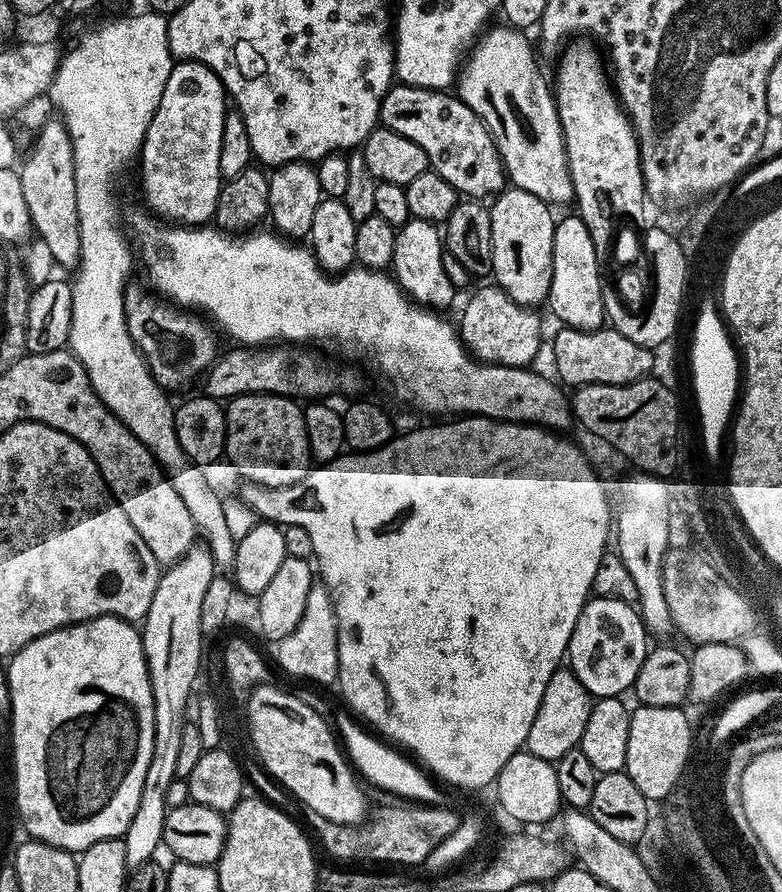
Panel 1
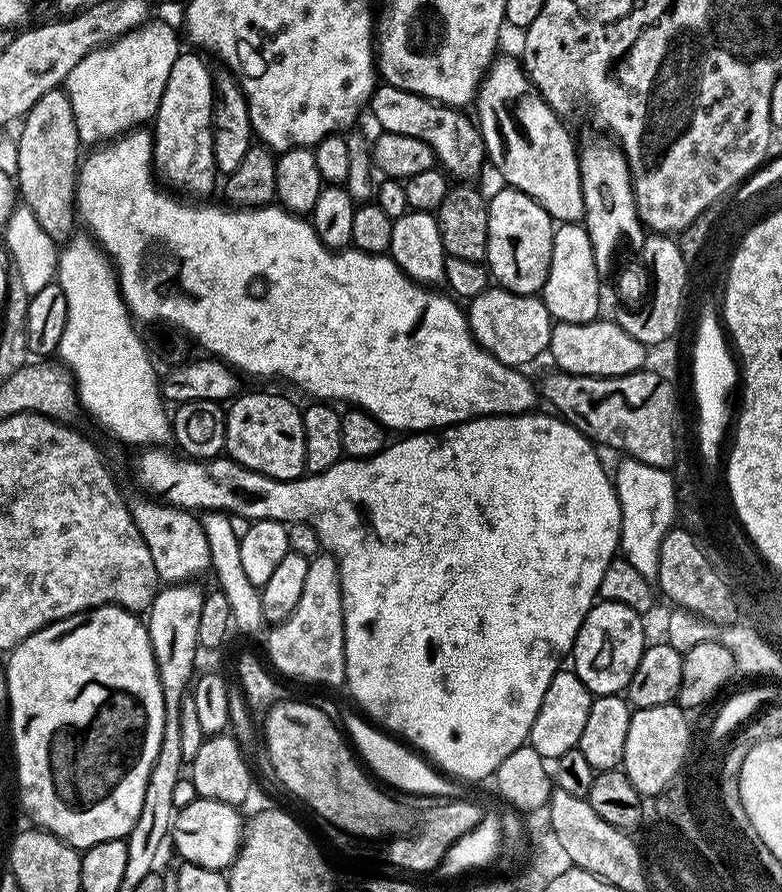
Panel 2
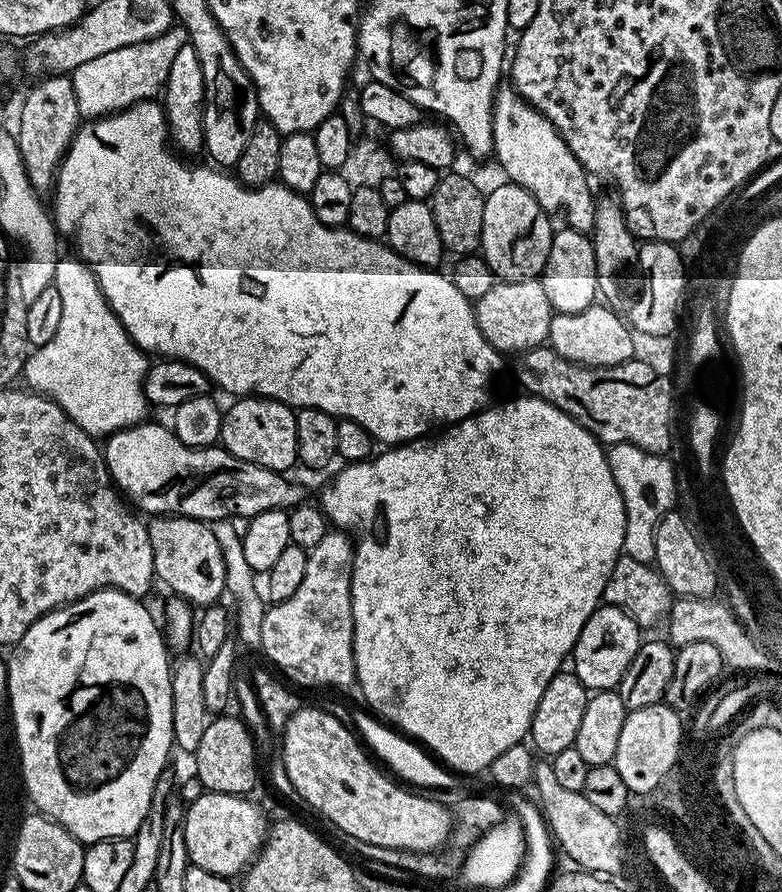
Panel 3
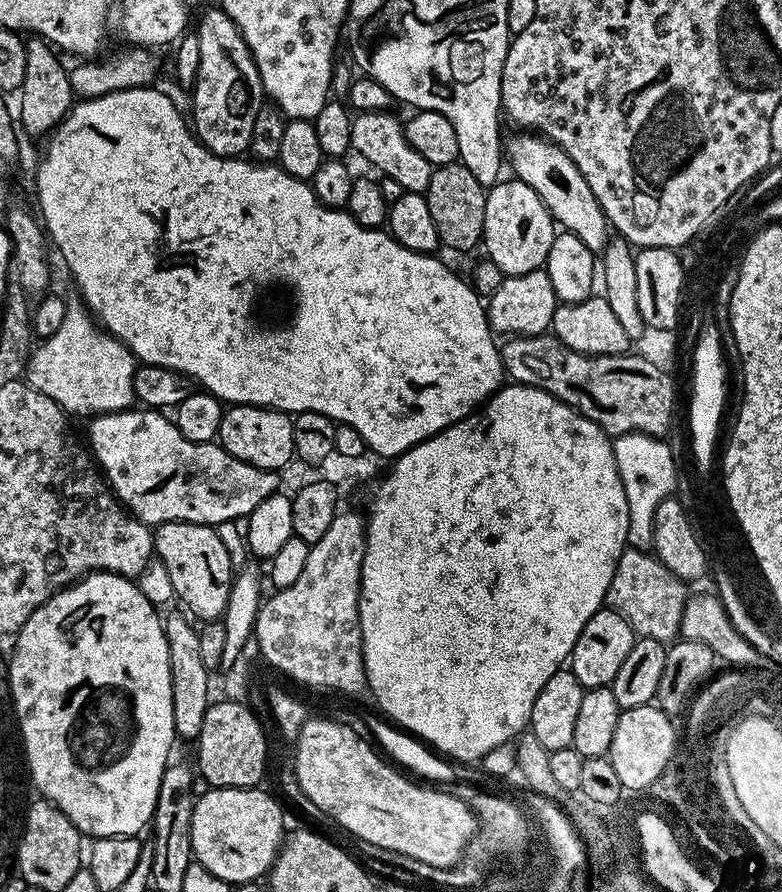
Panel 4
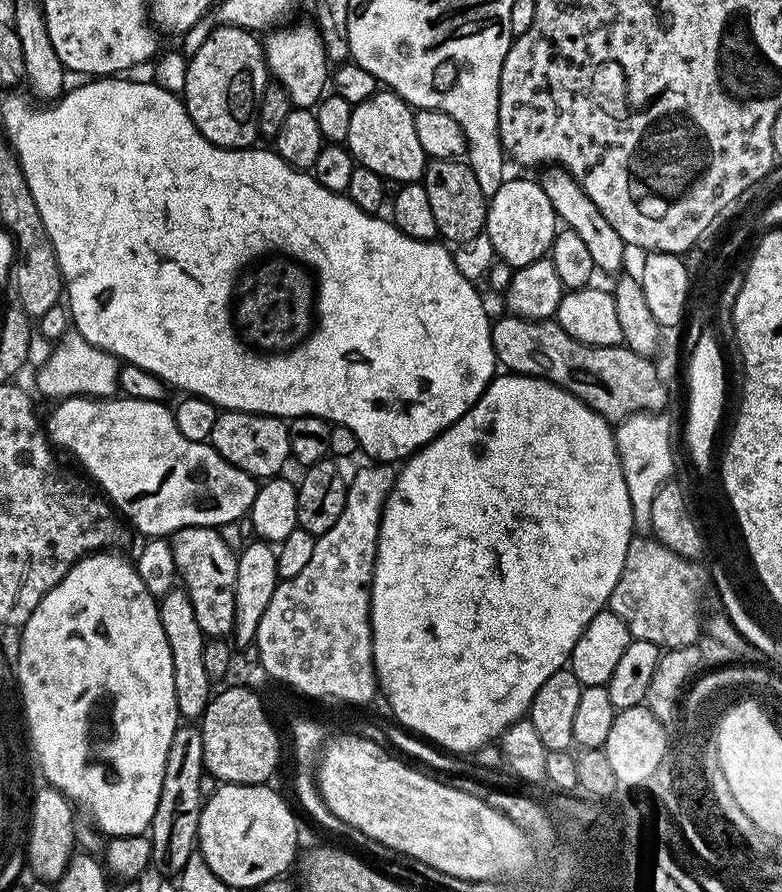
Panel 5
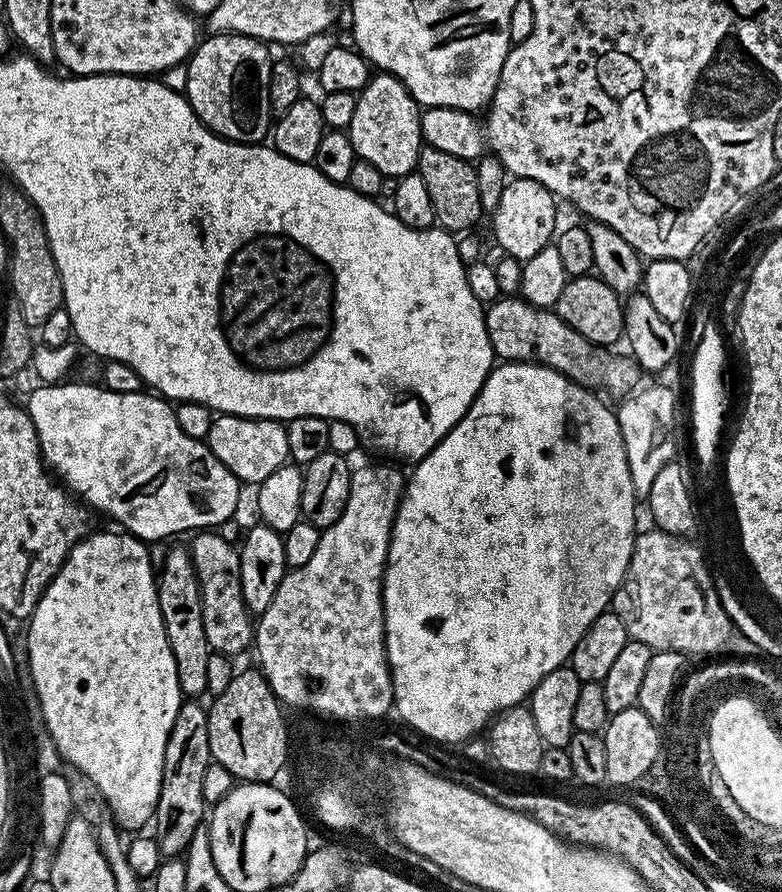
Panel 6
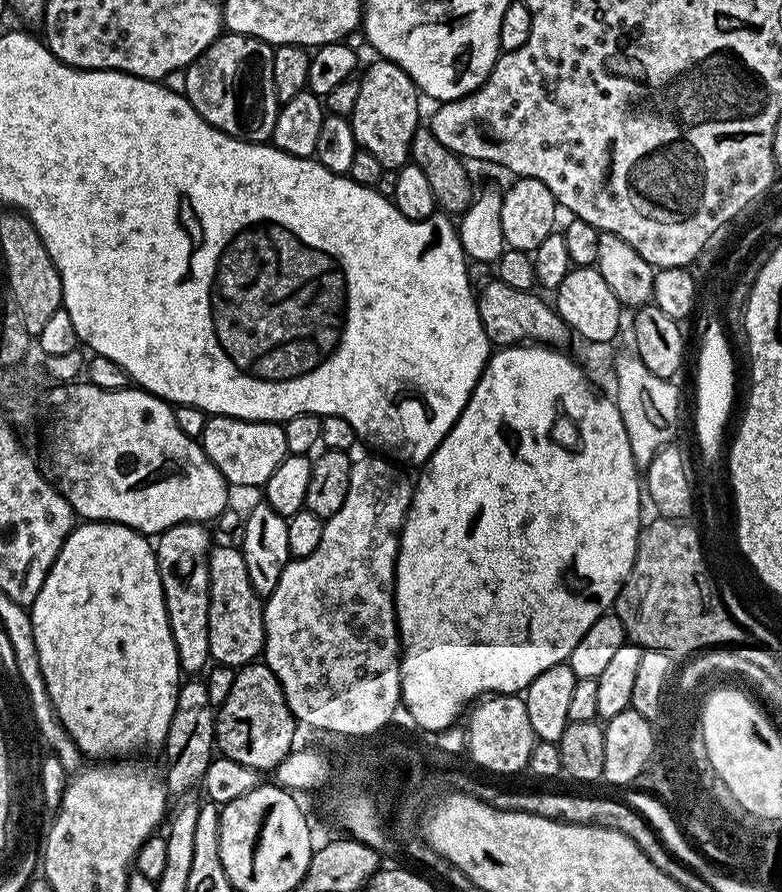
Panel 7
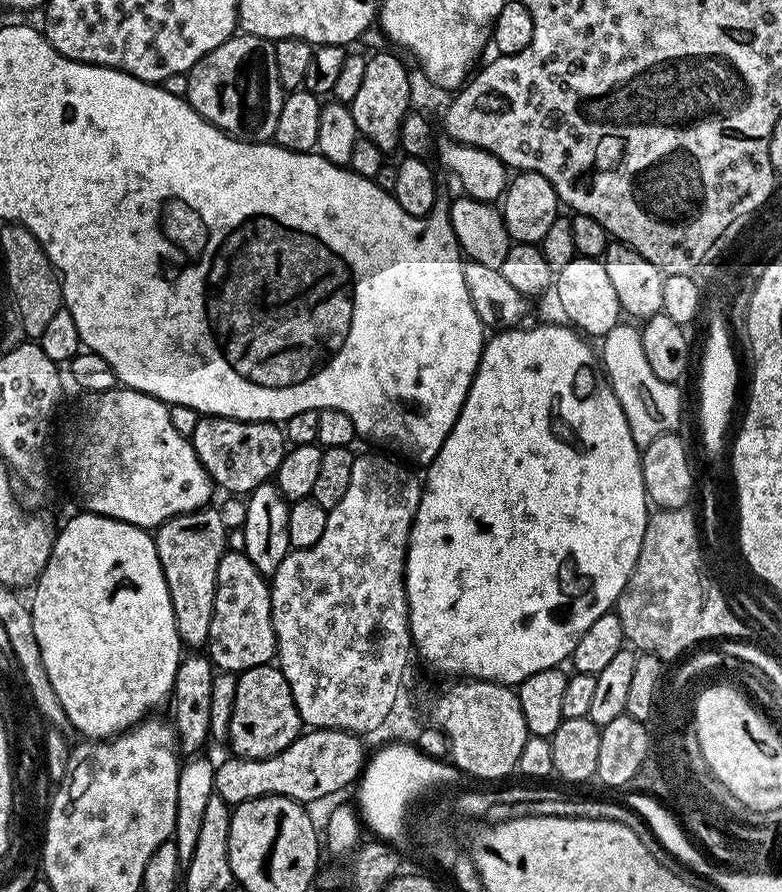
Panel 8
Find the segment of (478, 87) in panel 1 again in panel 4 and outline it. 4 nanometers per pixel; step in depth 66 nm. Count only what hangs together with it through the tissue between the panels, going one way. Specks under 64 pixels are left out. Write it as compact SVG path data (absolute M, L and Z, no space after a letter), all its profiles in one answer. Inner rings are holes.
M524 130L506 144L506 160L514 171L515 179L526 182L552 215L552 219L565 232L572 232L593 254L603 253L610 239L610 225L600 208L598 198L594 198L594 190L586 186L586 178L578 170L578 166L569 156L550 140L539 134Z

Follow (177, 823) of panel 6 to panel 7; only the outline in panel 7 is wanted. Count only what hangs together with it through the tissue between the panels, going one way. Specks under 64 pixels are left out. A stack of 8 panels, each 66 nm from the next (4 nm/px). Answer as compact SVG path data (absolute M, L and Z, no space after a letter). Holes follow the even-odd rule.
M188 678L177 687L174 718L170 718L168 733L162 745L162 751L168 755L168 769L163 769L162 775L173 797L183 797L195 784L197 787L203 781L217 751L217 711L217 705L210 702L210 690L206 690L203 679Z

